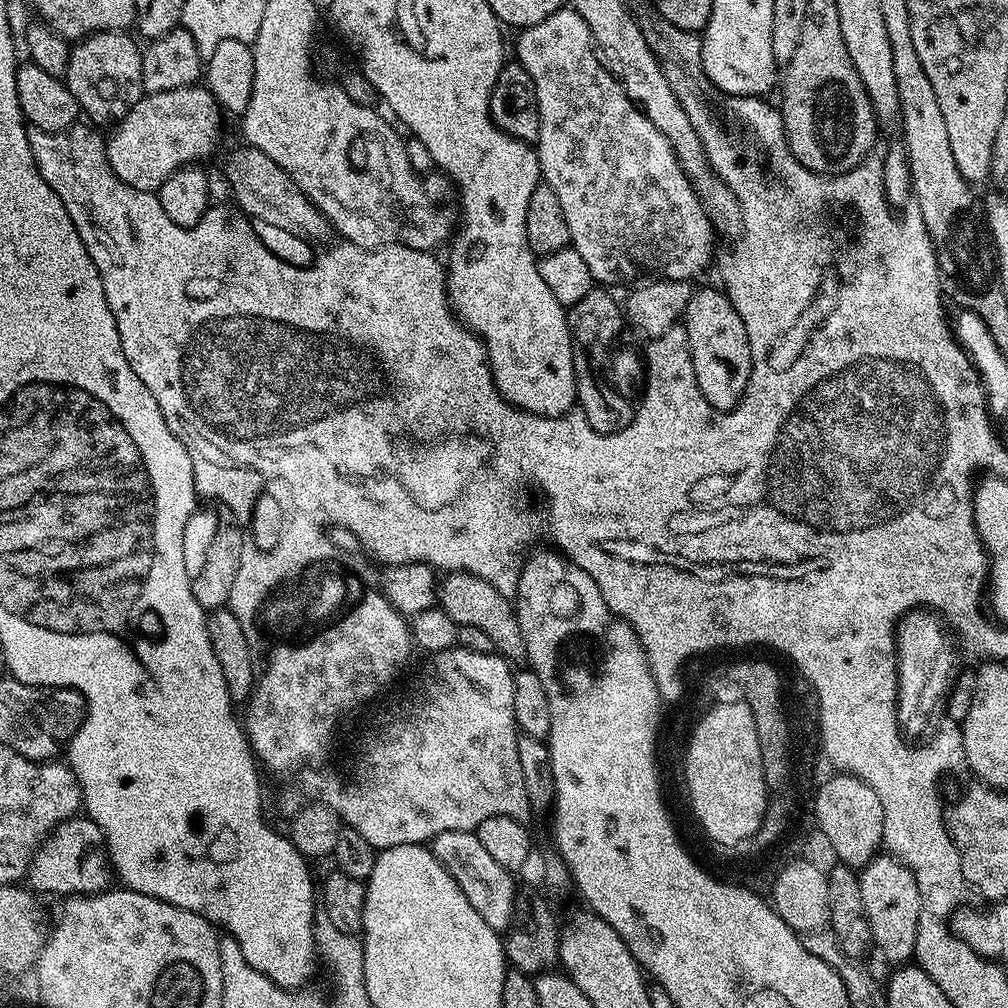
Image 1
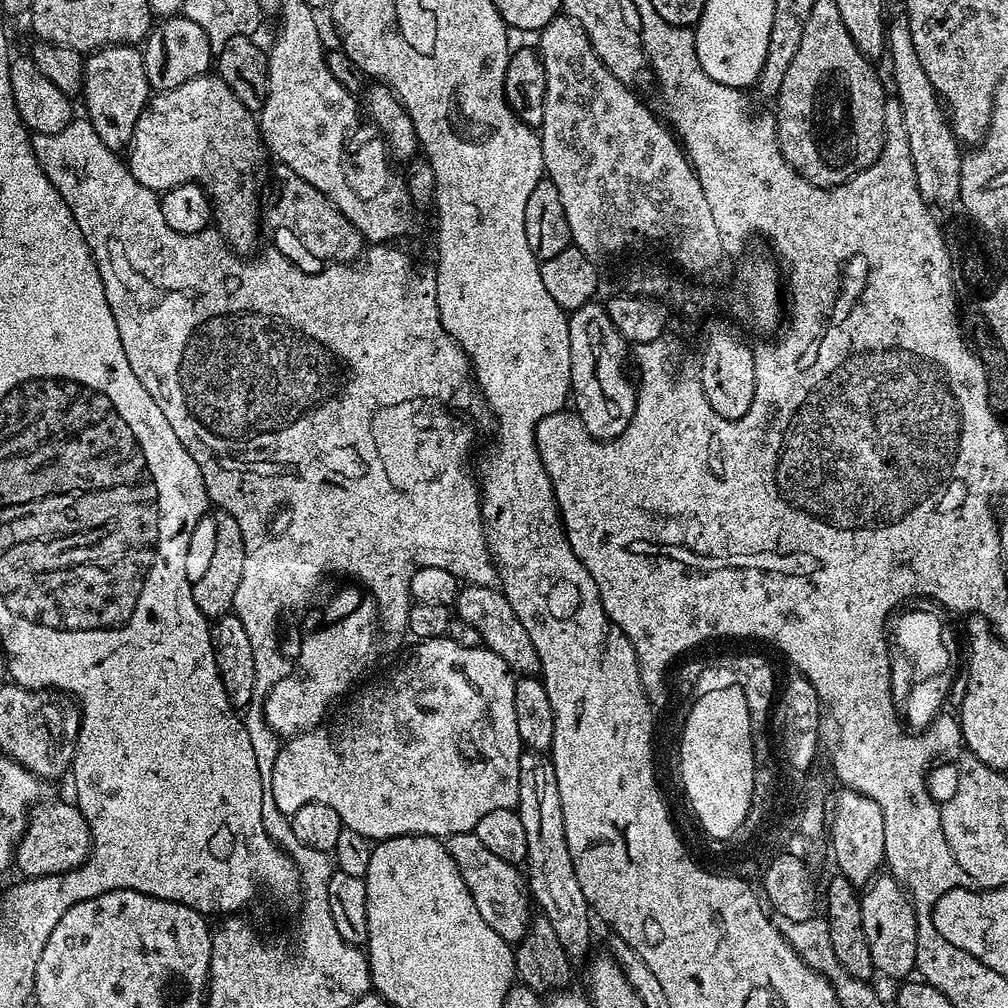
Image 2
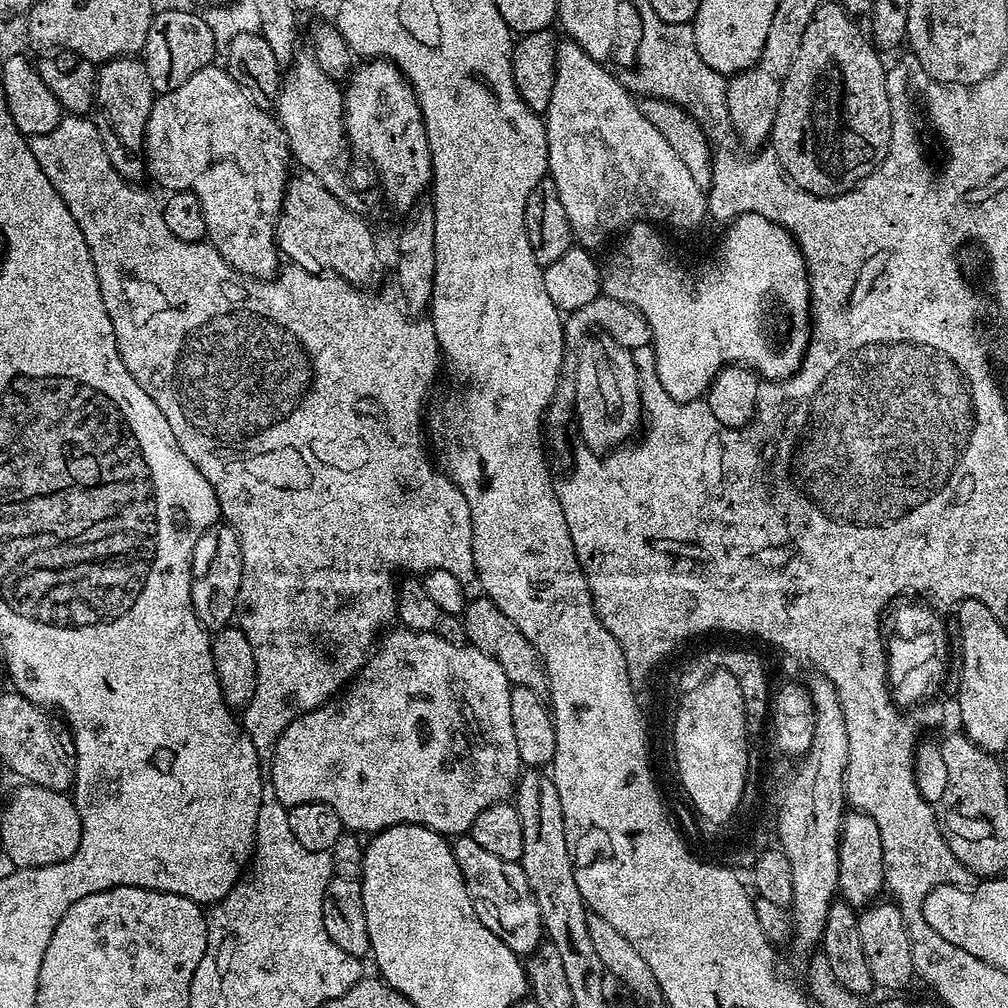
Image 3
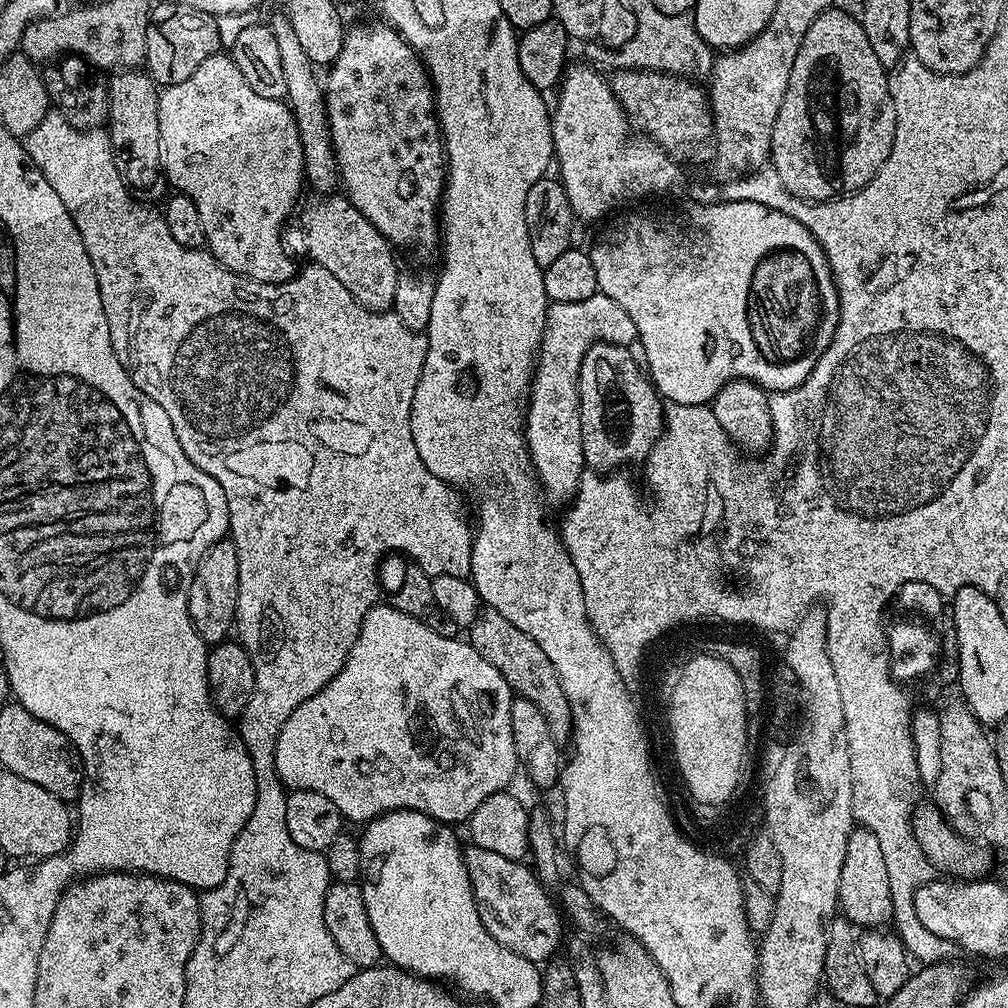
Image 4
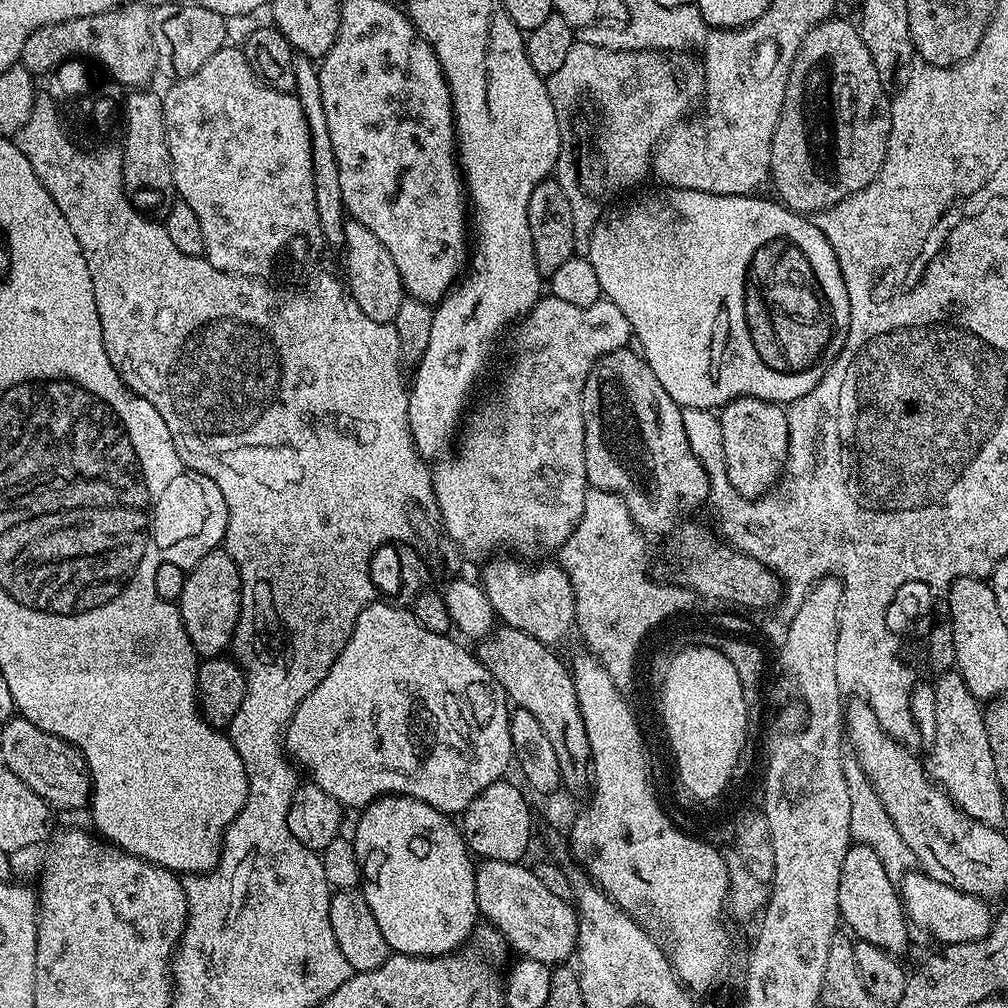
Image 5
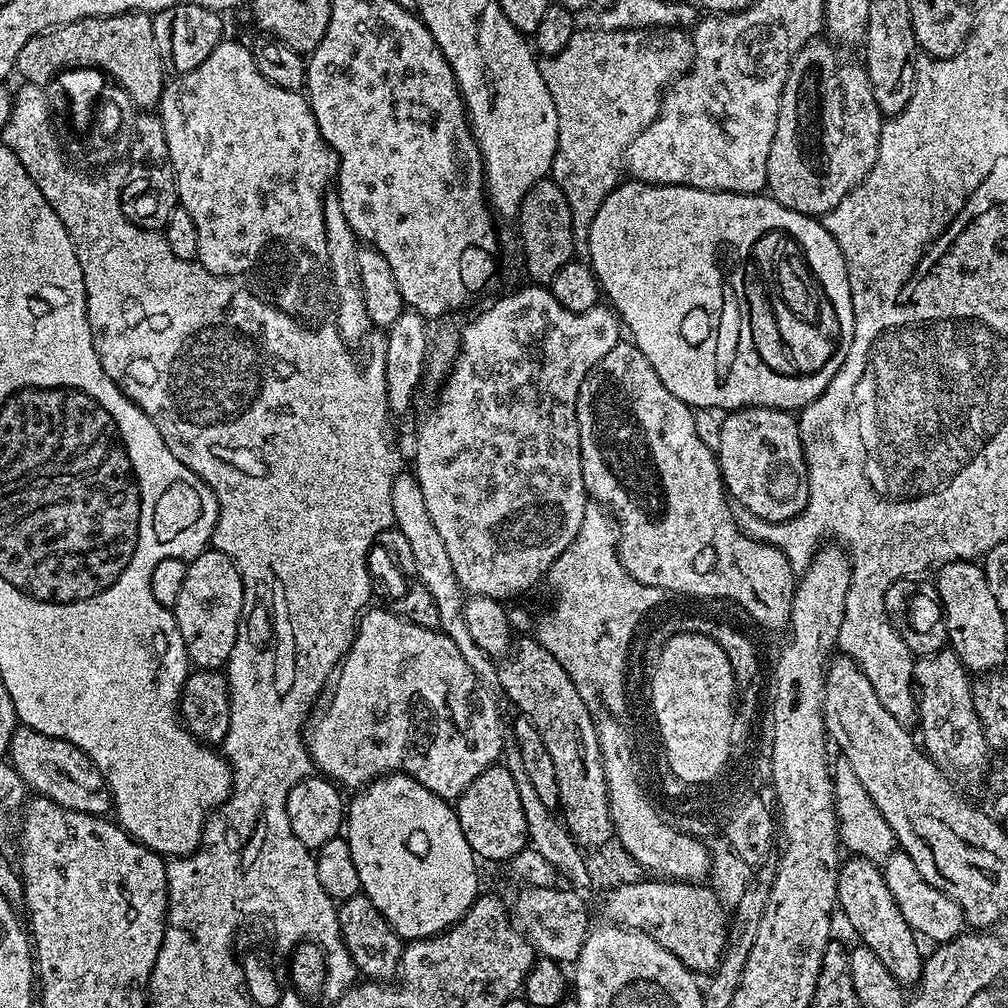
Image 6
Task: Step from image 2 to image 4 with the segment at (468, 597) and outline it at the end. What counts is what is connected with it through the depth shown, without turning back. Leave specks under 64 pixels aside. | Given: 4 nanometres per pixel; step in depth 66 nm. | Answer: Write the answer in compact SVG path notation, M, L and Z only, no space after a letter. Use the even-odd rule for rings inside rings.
M485 607L477 615L467 632L468 643L478 650L478 654L482 654L482 658L486 658L486 662L490 662L490 666L494 666L494 670L498 670L498 674L502 674L502 678L506 678L513 693L534 702L534 706L542 710L546 722L550 722L550 734L554 734L554 742L561 746L567 745L572 735L570 704L566 702L566 694L562 690L562 682L558 682L554 666L550 666L550 658L546 658L538 642L534 642L530 634L522 634L514 622L502 618L502 614L490 607Z

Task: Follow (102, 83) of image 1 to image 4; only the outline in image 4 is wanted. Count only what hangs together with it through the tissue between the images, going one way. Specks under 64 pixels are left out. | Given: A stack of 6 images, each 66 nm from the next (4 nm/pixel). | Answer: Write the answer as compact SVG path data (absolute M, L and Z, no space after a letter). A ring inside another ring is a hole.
M120 70L113 76L116 77L107 81L109 110L106 131L112 140L112 154L116 158L120 176L135 200L163 201L170 185L164 179L164 169L160 162L158 102L161 89L144 70Z

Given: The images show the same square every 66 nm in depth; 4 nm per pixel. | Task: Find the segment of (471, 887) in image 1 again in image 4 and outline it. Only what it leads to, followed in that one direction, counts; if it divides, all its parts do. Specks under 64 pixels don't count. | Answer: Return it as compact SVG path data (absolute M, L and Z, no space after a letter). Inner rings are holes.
M469 843L463 853L464 865L485 930L503 948L509 948L522 958L537 962L553 959L559 953L556 952L559 948L561 951L562 941L565 939L565 921L557 901L555 900L555 904L548 897L549 889L540 883L535 871L527 863L502 858L502 854L482 850L473 843Z

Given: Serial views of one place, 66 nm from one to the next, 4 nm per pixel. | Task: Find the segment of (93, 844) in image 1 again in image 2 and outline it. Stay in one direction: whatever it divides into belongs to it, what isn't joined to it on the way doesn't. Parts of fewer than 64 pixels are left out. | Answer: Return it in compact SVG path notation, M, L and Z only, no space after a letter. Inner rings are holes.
M60 800L54 801L53 804L48 803L41 802L31 809L28 817L28 829L24 831L24 836L16 847L15 867L17 869L20 867L24 871L21 873L28 878L33 876L57 876L63 872L71 872L73 868L80 867L87 860L88 854L92 850L90 826L75 803L63 804Z

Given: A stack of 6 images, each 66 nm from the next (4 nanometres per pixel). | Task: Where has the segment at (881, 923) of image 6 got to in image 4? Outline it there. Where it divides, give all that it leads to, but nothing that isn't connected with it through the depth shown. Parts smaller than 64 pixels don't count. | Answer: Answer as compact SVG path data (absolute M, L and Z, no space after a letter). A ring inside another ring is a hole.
M853 827L850 842L846 842L846 859L842 862L842 878L838 878L839 911L851 924L872 930L893 919L892 891L890 877L886 874L886 862L878 838L870 830Z

